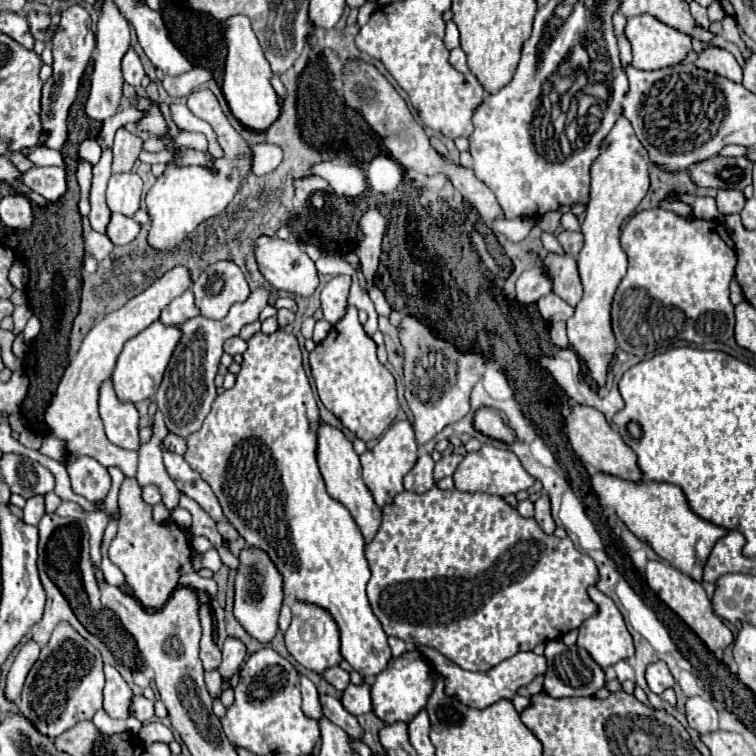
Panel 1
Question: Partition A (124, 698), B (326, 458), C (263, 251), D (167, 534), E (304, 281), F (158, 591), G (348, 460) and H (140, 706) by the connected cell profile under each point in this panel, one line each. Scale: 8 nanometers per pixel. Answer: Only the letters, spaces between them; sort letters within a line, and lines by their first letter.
A
B G
C E
D F
H

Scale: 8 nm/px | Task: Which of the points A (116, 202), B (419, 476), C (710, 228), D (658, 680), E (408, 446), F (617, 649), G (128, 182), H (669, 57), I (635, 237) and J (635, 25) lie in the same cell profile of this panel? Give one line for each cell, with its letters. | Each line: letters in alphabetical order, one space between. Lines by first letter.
A G
B
C I
D
E
F
H J

